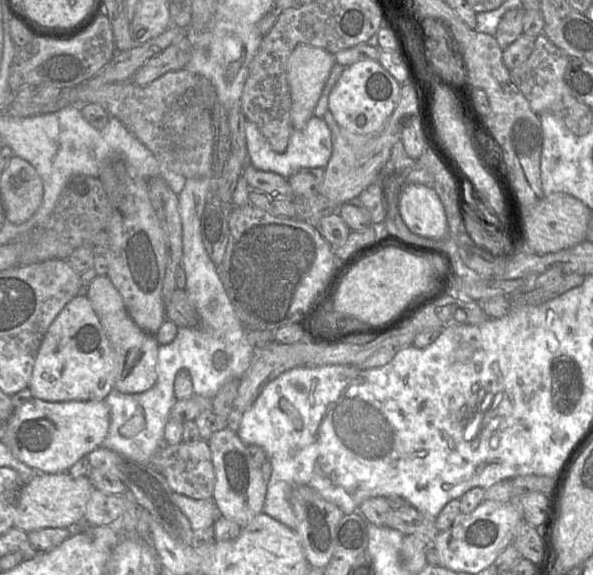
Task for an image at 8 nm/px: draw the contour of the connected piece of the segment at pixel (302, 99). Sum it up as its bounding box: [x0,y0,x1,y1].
[287,44,335,129]

